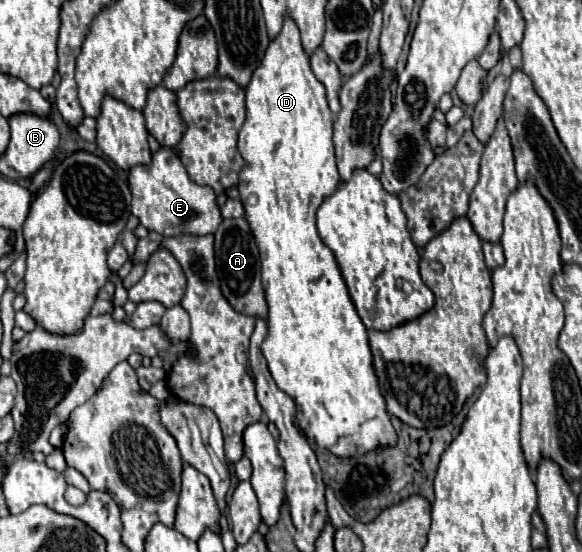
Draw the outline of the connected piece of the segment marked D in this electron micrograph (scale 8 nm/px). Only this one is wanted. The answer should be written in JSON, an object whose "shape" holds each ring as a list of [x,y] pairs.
{"shape":[[[285,16],[281,32],[269,42],[245,92],[247,118],[239,132],[237,148],[247,162],[247,168],[241,170],[237,188],[245,206],[245,218],[261,252],[261,278],[269,306],[269,334],[261,350],[269,364],[269,372],[279,390],[295,400],[297,422],[303,434],[315,444],[331,450],[335,456],[357,456],[375,446],[393,444],[395,430],[373,372],[367,328],[351,302],[333,252],[323,244],[315,226],[319,204],[325,196],[333,194],[339,184],[333,150],[335,116],[329,108],[325,86],[309,66],[309,56],[301,46],[299,28],[291,16]]]}

